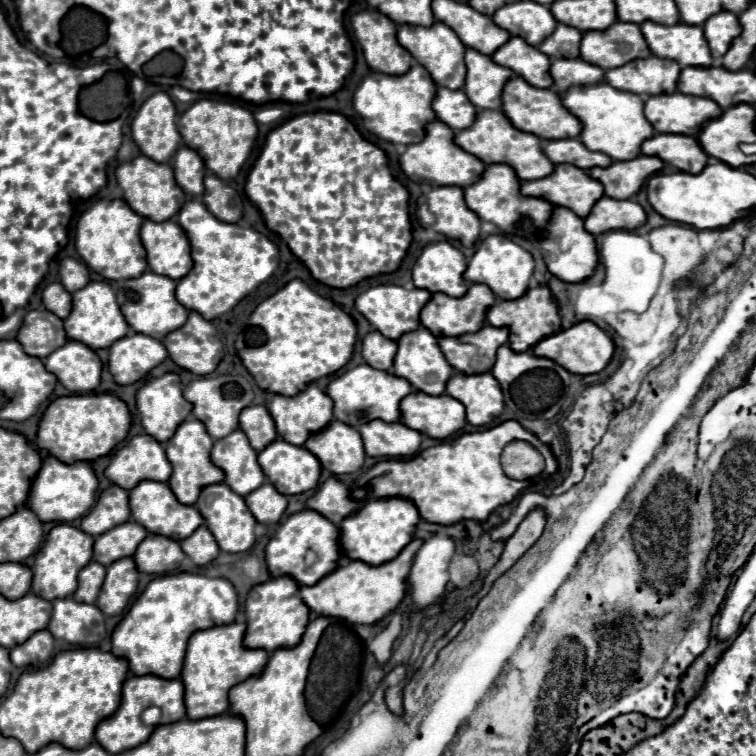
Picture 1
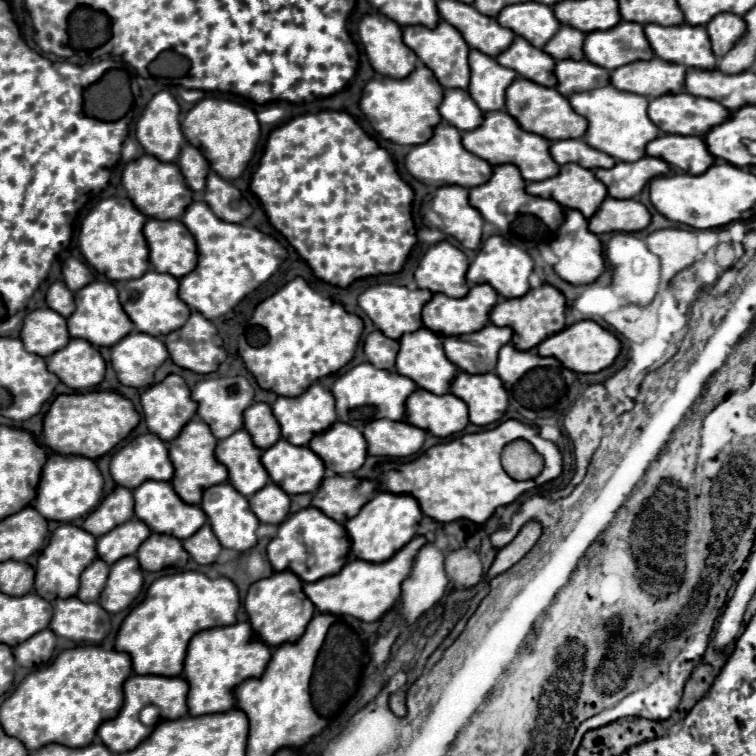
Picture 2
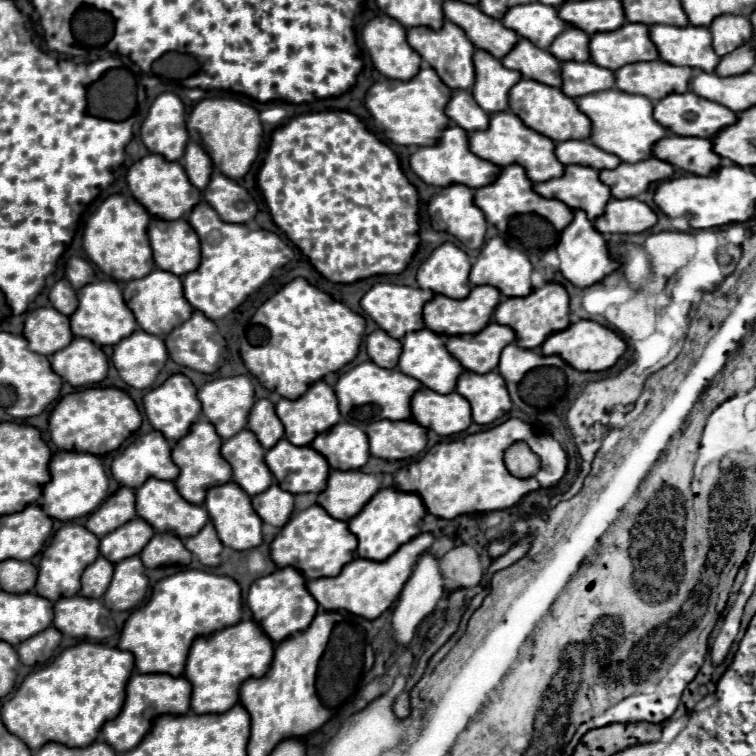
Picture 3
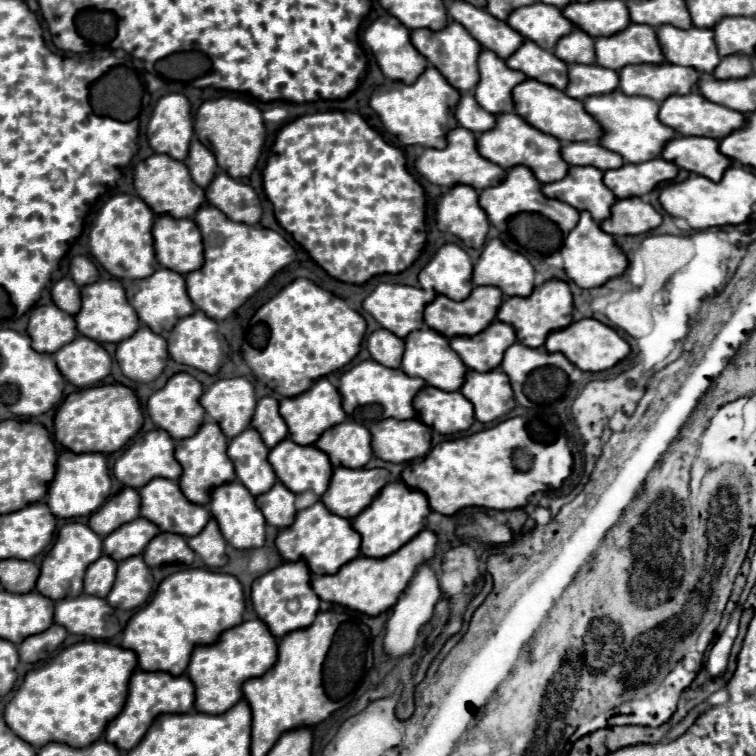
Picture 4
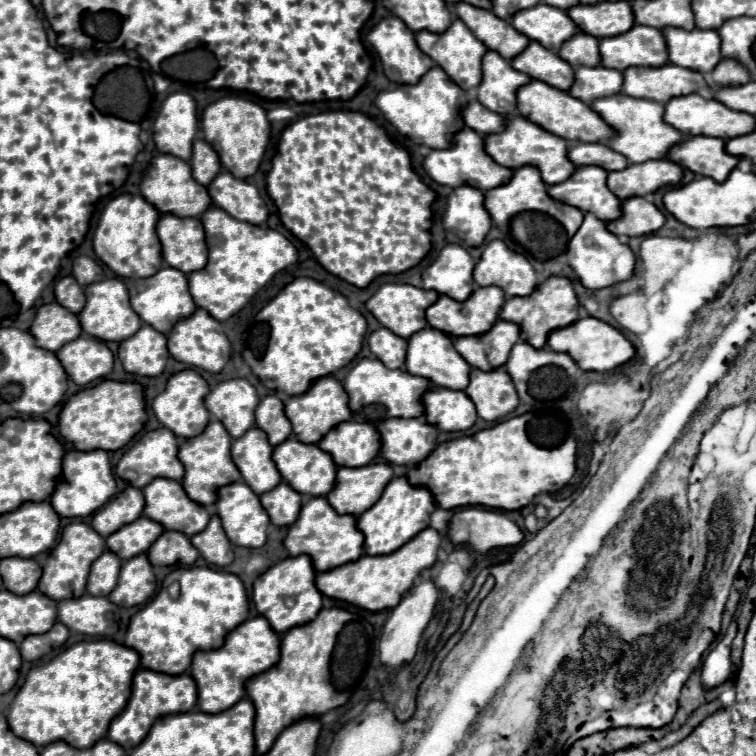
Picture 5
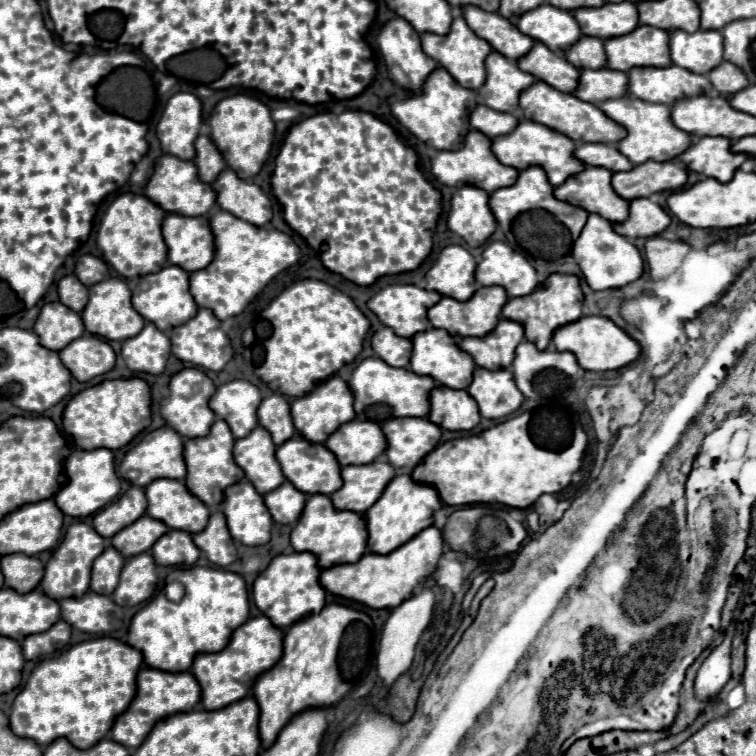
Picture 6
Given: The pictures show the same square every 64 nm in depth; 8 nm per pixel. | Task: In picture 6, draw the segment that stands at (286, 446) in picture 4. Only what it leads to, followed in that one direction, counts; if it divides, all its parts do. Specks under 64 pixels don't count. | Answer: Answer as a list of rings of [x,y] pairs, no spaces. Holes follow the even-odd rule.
[[[294,436],[294,438],[286,440],[282,446],[278,446],[276,458],[282,466],[284,476],[304,494],[332,494],[342,484],[340,464],[338,464],[336,456],[324,444],[308,442],[302,436]]]

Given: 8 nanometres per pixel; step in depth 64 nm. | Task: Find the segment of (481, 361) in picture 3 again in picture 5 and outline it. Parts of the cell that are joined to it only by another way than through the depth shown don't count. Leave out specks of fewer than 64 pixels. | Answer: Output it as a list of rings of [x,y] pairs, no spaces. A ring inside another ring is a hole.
[[[498,320],[490,332],[480,336],[460,336],[454,340],[454,346],[470,366],[488,372],[508,362],[510,350],[518,340],[520,326]]]

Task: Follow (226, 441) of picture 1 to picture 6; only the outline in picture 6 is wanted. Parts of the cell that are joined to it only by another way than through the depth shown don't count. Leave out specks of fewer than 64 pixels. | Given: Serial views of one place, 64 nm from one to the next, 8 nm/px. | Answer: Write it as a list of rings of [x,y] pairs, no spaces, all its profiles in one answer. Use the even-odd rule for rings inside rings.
[[[262,426],[254,428],[246,438],[236,440],[234,460],[260,494],[276,490],[286,480],[276,460],[276,444]]]

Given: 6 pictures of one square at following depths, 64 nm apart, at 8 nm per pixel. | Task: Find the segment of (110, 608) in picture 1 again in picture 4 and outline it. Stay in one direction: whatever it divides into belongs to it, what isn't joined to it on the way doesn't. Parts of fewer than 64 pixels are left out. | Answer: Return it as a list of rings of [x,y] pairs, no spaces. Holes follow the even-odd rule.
[[[132,556],[118,564],[116,582],[108,594],[108,604],[122,610],[138,608],[146,602],[154,586],[150,568],[144,564],[142,556]]]

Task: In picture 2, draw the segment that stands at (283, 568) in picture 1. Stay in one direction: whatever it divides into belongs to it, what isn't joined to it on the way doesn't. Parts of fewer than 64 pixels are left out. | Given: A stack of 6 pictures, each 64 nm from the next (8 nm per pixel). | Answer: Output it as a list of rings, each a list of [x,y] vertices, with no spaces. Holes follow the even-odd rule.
[[[308,506],[296,514],[290,514],[278,528],[278,536],[268,544],[268,560],[276,572],[292,570],[304,582],[316,582],[340,572],[348,560],[348,534],[336,520],[324,516],[314,506]]]

